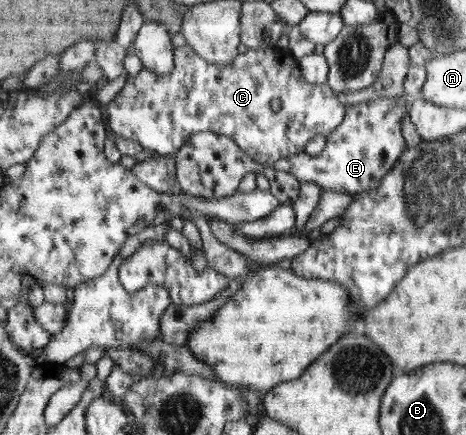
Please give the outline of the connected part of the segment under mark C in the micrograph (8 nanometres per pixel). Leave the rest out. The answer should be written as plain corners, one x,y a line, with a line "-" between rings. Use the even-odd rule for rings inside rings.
188,45
175,48
173,73
162,76
151,69
141,69
136,76
127,78
119,94
104,109
111,132
116,137
133,139
152,154
175,156
193,135
211,131
230,136
254,161
261,164
264,172
273,170
274,164
282,158
303,153
315,136
321,134
328,138
342,125
346,110
347,105
340,101
338,92
327,84
307,83
300,59
288,48
248,49
229,65
215,65
196,54
-
275,98
282,101
277,112
271,108
271,100

